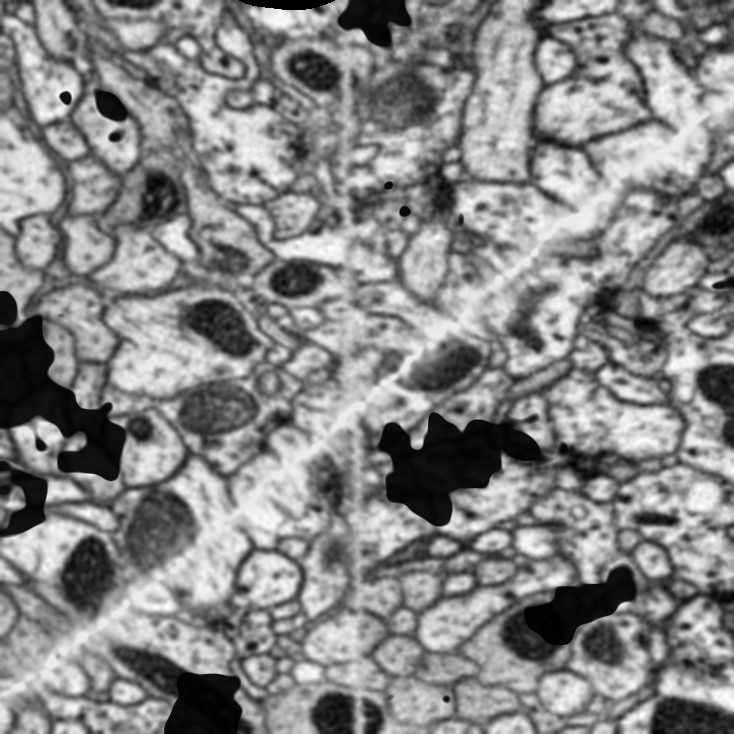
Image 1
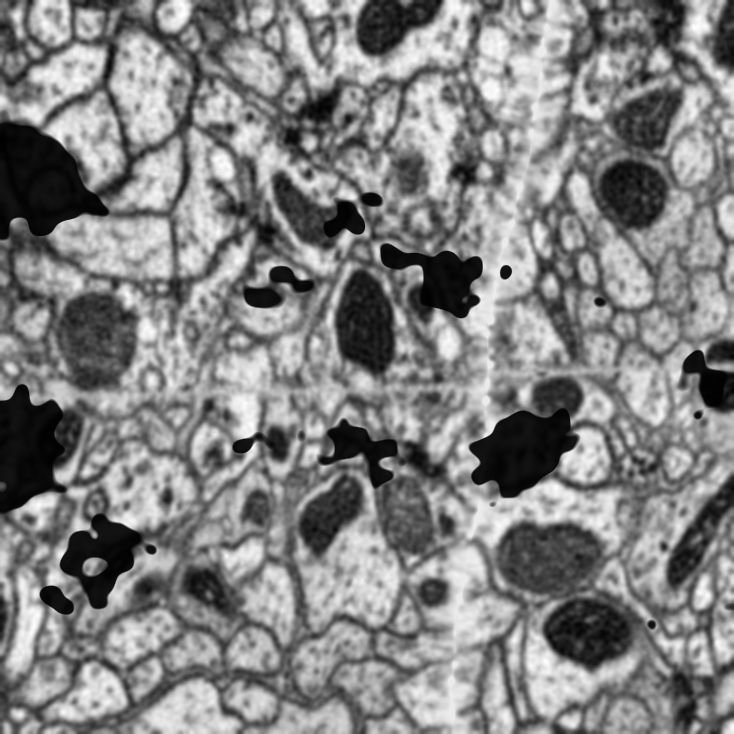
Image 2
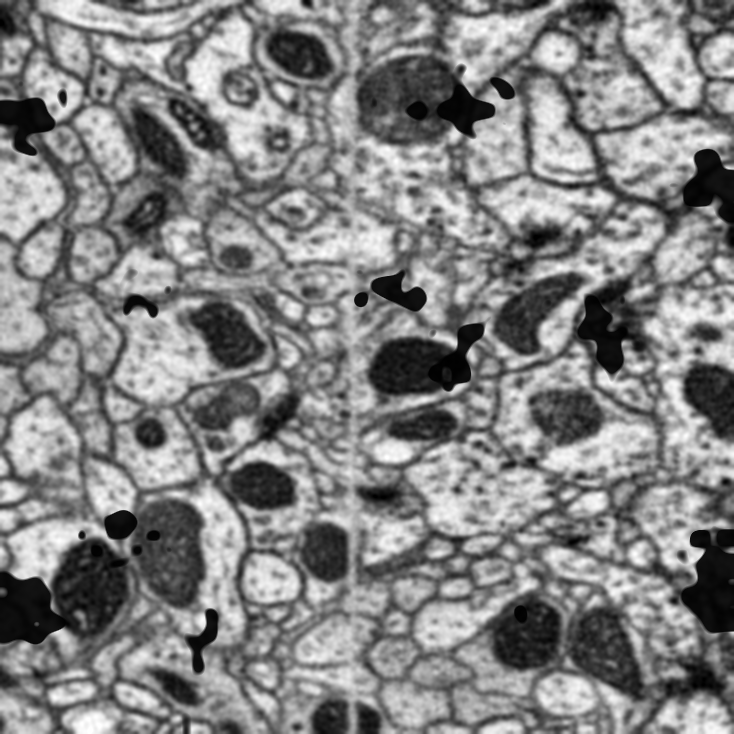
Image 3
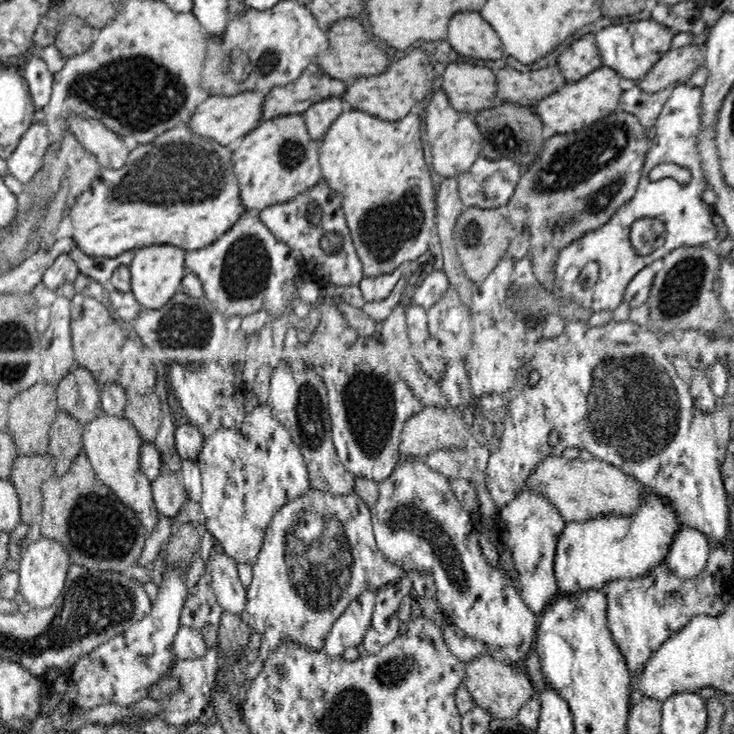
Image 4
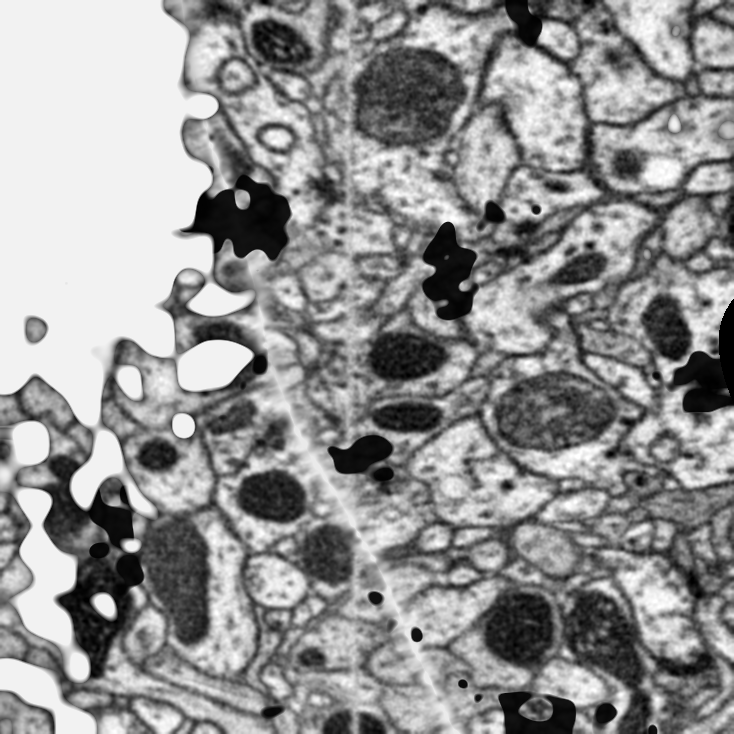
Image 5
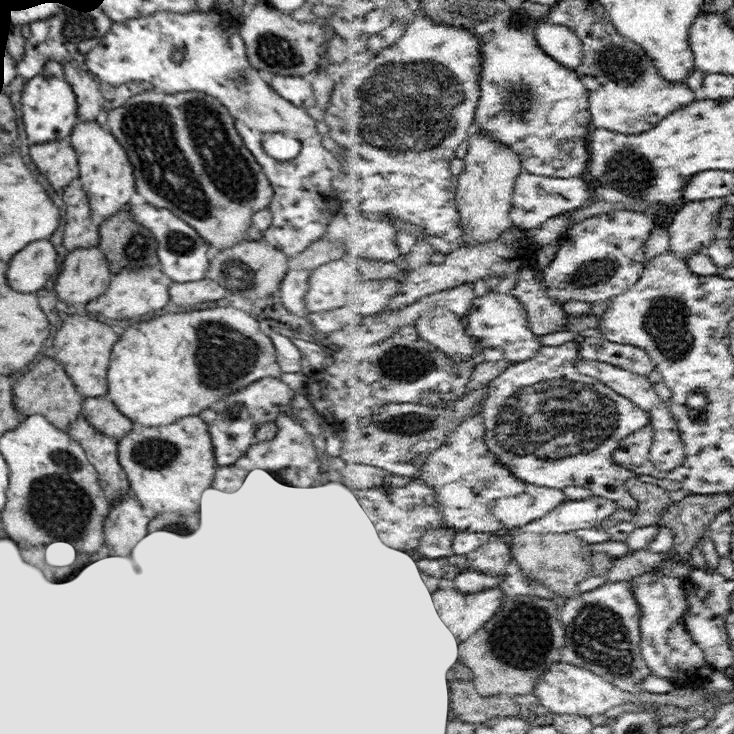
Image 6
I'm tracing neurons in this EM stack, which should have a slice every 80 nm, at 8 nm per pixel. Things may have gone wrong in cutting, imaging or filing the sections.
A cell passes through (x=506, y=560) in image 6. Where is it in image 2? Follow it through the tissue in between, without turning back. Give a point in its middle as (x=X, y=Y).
(x=570, y=233)

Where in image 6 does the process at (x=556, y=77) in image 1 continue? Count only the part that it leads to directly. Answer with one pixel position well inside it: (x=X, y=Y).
(x=564, y=44)

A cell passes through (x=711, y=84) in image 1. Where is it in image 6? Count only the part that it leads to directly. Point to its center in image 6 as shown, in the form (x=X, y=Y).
(x=718, y=47)

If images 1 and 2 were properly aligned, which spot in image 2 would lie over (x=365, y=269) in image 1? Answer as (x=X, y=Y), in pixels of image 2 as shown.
(x=263, y=372)

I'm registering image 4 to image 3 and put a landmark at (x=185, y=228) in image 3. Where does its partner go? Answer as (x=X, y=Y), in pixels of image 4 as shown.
(x=504, y=183)

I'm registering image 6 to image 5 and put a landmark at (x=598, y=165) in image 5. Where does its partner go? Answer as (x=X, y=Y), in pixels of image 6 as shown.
(x=601, y=173)

